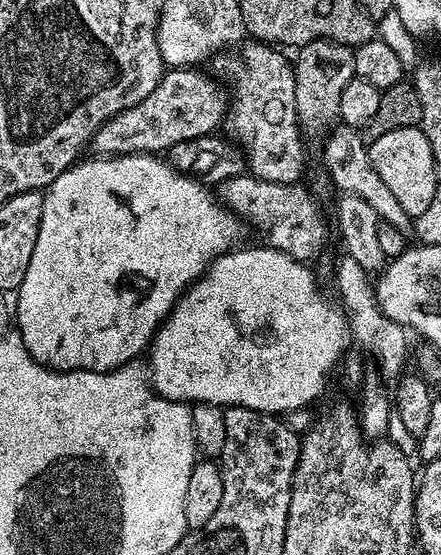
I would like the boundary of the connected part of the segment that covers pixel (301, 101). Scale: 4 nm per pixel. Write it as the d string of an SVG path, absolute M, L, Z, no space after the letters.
M312 39L306 47L300 48L295 55L295 105L297 122L302 132L326 130L325 123L333 125L339 119L339 97L343 89L353 78L355 69L354 48L344 43L335 43L331 39Z

